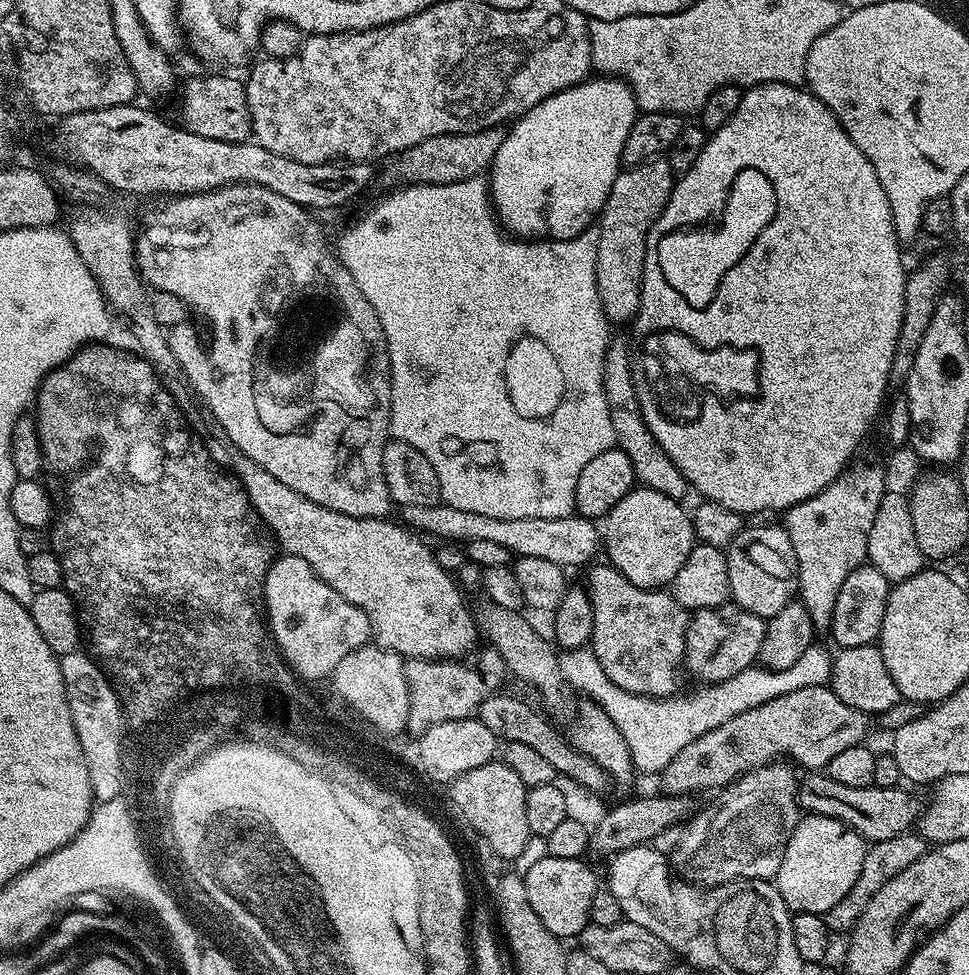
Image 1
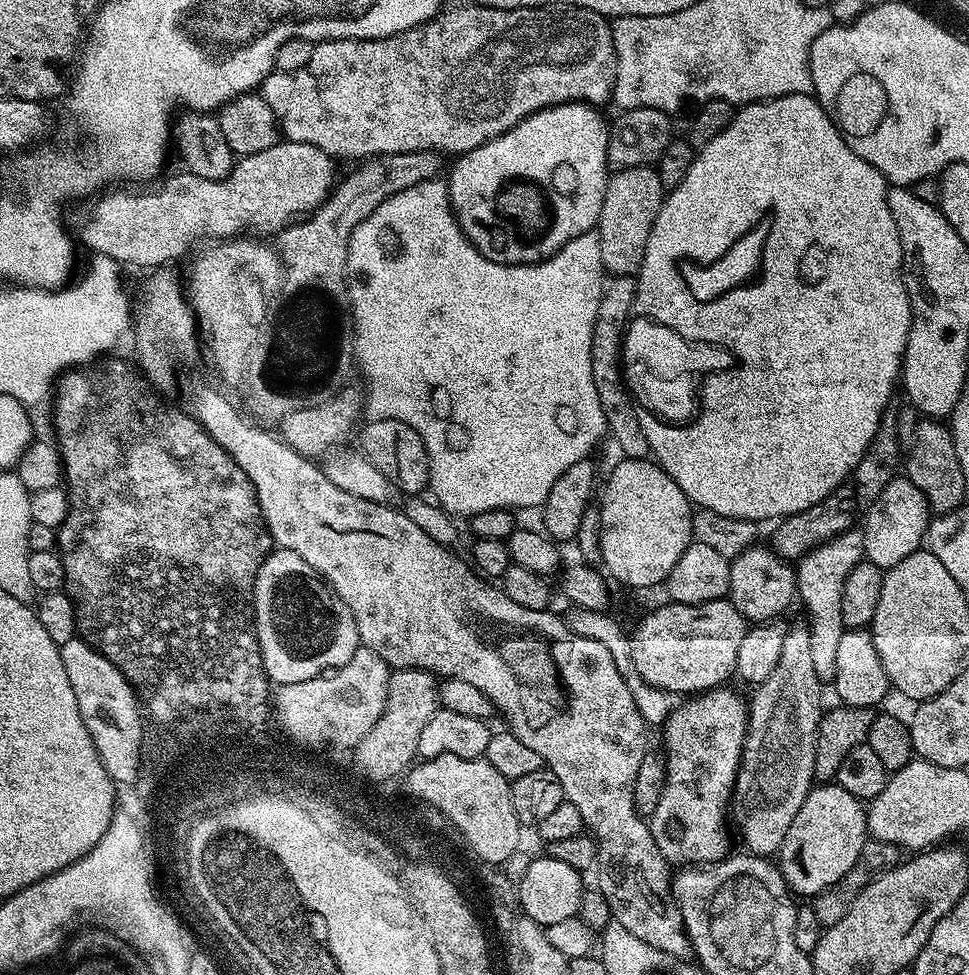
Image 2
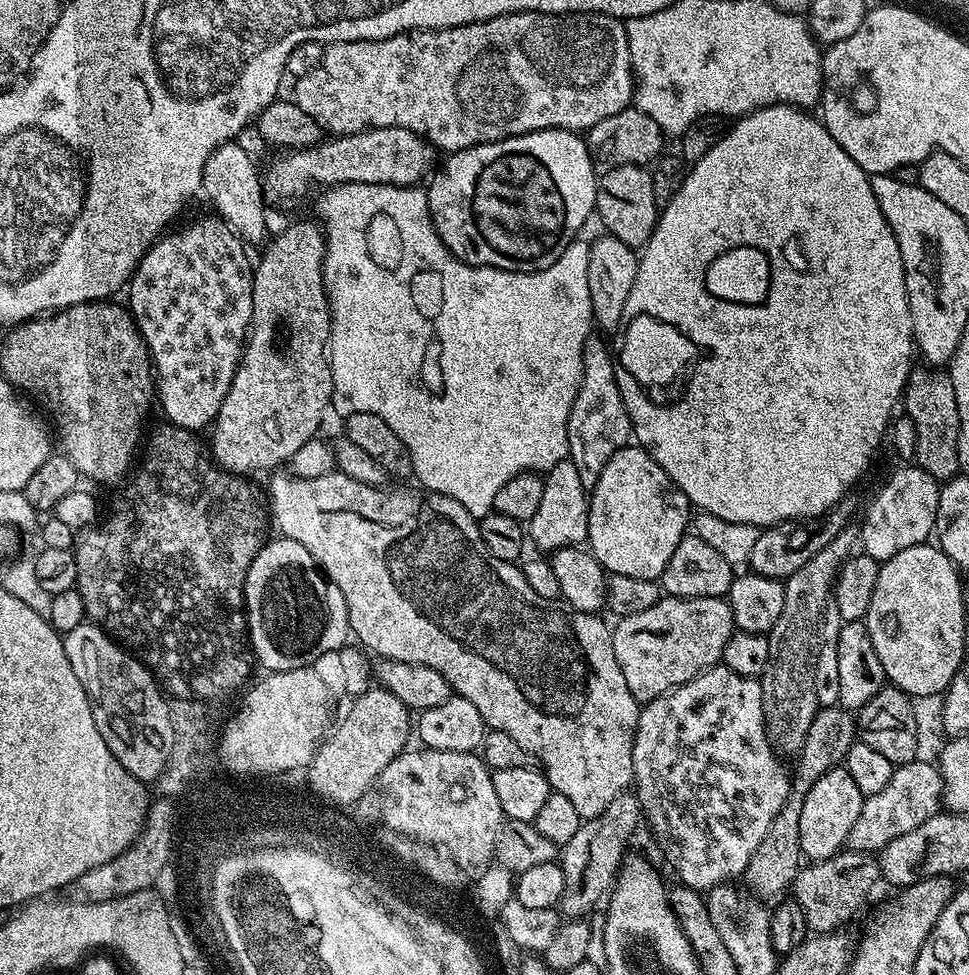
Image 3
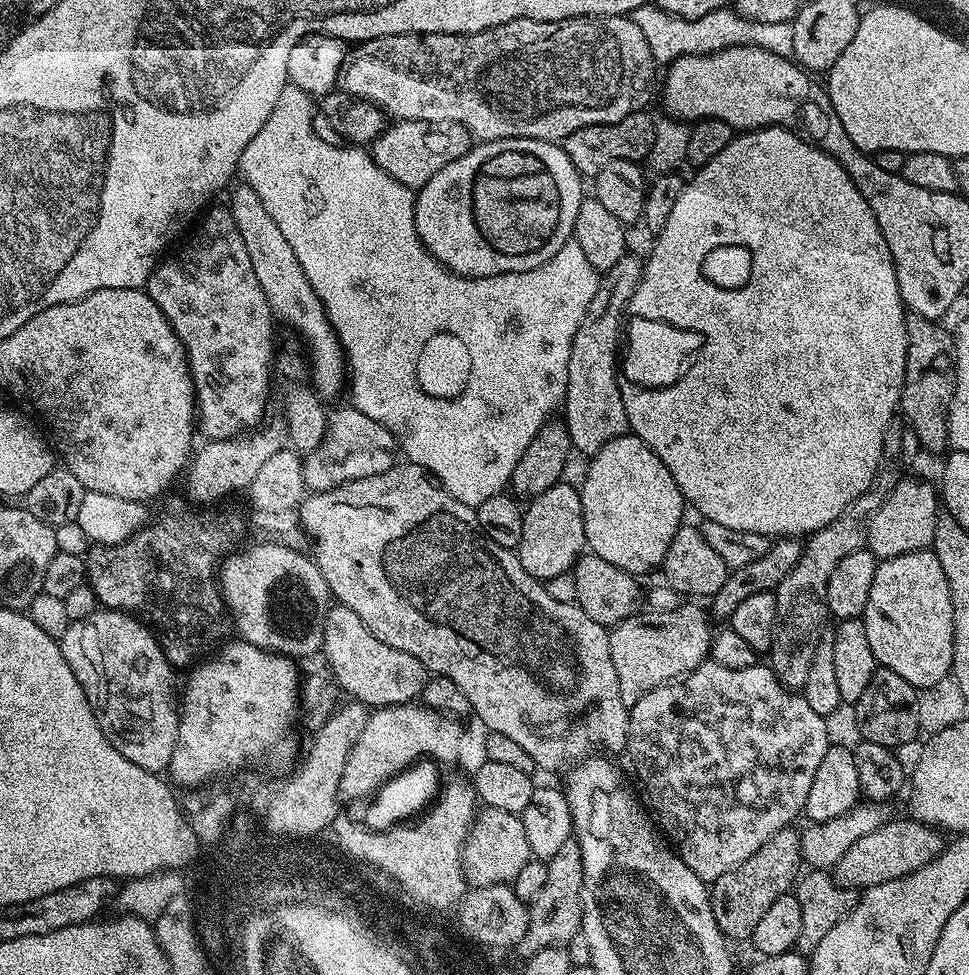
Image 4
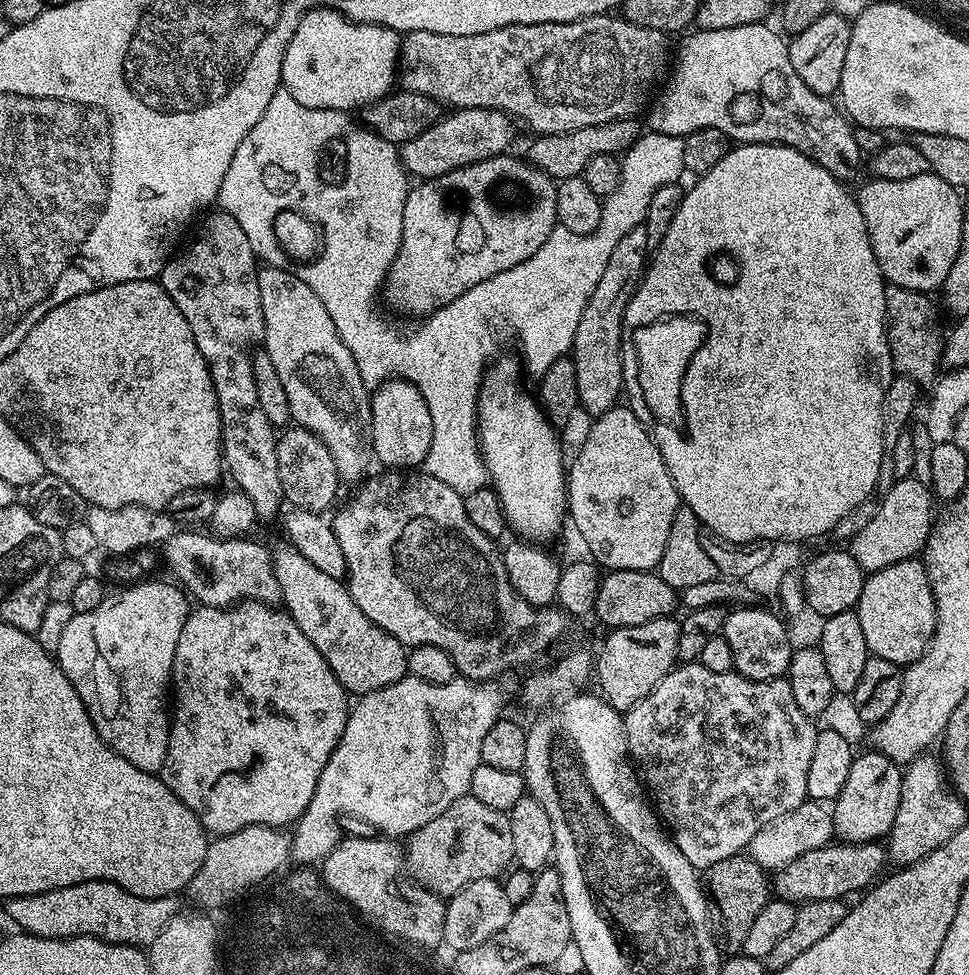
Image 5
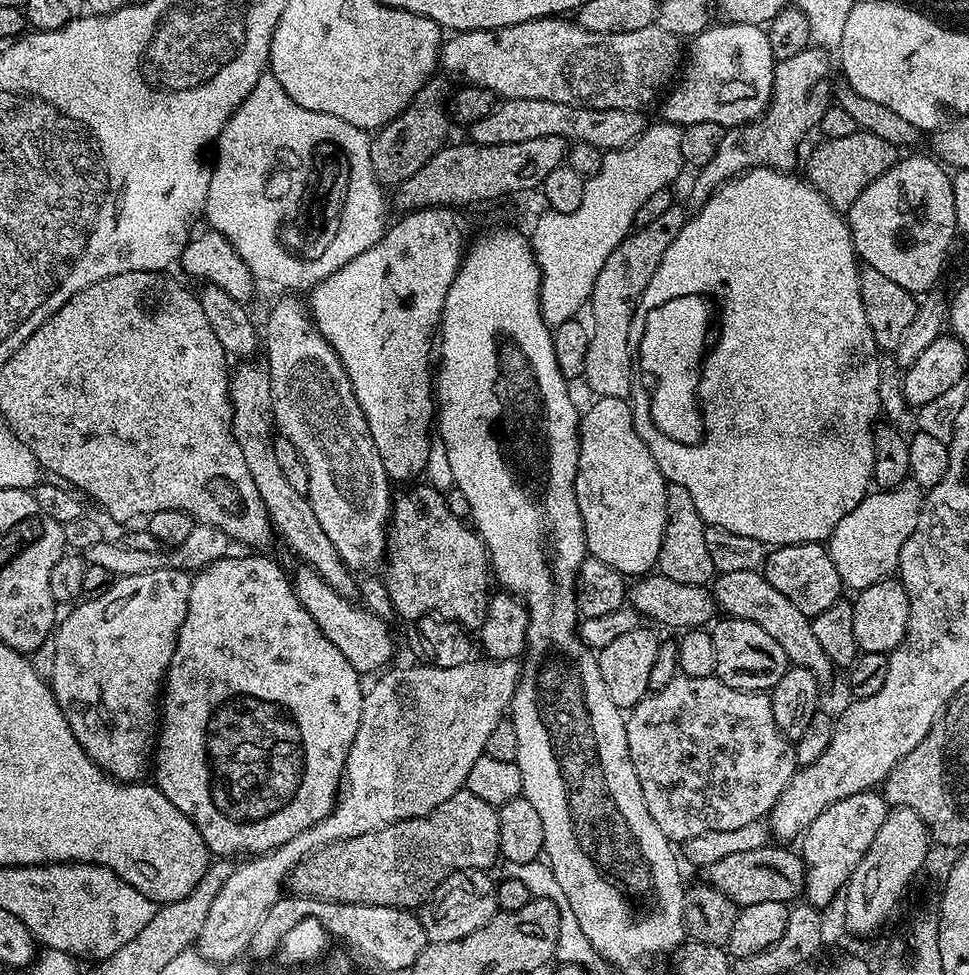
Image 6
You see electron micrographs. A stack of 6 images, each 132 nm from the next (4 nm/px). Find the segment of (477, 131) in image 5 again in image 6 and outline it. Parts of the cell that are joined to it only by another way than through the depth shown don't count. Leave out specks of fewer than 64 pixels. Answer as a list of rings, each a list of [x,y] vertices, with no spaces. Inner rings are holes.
[[[542,98],[521,100],[501,99],[486,118],[471,125],[471,143],[505,144],[506,142],[530,142],[530,138],[557,136],[569,142],[583,142],[601,150],[625,148],[643,134],[646,127],[645,113],[631,108],[598,110],[566,102],[546,102]]]

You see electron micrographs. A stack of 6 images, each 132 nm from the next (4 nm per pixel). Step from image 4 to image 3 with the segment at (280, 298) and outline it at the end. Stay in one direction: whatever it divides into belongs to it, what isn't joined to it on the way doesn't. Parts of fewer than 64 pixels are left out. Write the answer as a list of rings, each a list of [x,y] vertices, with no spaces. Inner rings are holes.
[[[229,142],[218,146],[218,150],[214,150],[214,154],[210,154],[210,158],[206,158],[206,166],[202,170],[202,182],[200,183],[203,195],[208,195],[208,200],[213,204],[215,215],[227,222],[236,235],[244,241],[245,245],[253,246],[252,244],[263,245],[268,232],[268,212],[264,209],[266,197],[264,195],[264,185],[262,183],[262,172],[252,161],[252,156],[246,149],[240,145],[240,142]]]

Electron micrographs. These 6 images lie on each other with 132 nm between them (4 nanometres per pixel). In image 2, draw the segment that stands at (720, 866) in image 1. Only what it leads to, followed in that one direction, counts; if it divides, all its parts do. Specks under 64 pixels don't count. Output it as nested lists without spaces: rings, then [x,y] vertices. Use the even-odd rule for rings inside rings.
[[[796,624],[793,628],[789,627],[782,638],[782,654],[778,658],[777,665],[770,674],[770,678],[766,678],[766,682],[755,685],[756,692],[750,696],[748,704],[748,733],[744,739],[744,749],[742,750],[742,758],[740,759],[740,769],[736,775],[736,786],[734,789],[734,824],[740,827],[740,836],[744,839],[744,844],[749,853],[754,856],[763,856],[772,858],[777,855],[782,846],[782,842],[786,838],[786,830],[790,830],[790,822],[794,822],[794,814],[798,814],[798,810],[802,810],[802,802],[806,802],[809,790],[814,786],[816,775],[814,774],[814,750],[816,749],[816,731],[820,725],[822,715],[822,707],[820,708],[820,688],[822,682],[818,678],[818,674],[814,674],[814,658],[810,651],[810,630],[808,624]]]

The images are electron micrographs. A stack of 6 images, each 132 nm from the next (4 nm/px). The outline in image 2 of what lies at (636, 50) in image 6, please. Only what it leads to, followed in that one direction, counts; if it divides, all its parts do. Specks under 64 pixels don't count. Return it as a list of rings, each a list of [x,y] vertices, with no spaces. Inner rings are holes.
[[[477,6],[477,8],[460,8],[457,12],[445,11],[443,14],[437,15],[435,18],[428,21],[427,24],[412,28],[409,32],[400,32],[397,36],[387,36],[381,40],[325,40],[317,43],[312,50],[310,62],[306,62],[306,66],[302,66],[293,72],[277,72],[275,70],[268,73],[264,77],[262,85],[262,95],[264,101],[270,106],[270,110],[278,121],[278,128],[281,133],[284,132],[289,141],[294,144],[312,144],[315,148],[321,148],[329,157],[332,156],[364,156],[360,158],[372,158],[377,154],[391,154],[393,152],[418,152],[421,150],[439,150],[444,152],[456,152],[455,154],[463,154],[469,152],[472,148],[477,148],[478,145],[486,143],[488,140],[494,139],[496,136],[502,135],[503,132],[513,128],[515,124],[519,124],[521,120],[531,116],[532,113],[540,111],[541,108],[550,108],[553,104],[566,104],[572,102],[587,102],[593,106],[600,106],[600,103],[606,101],[612,95],[612,87],[616,84],[616,51],[614,50],[614,42],[612,41],[612,25],[609,17],[598,14],[594,10],[586,10],[585,8],[570,8],[561,6],[561,8],[551,8],[545,6],[543,8],[485,8]]]

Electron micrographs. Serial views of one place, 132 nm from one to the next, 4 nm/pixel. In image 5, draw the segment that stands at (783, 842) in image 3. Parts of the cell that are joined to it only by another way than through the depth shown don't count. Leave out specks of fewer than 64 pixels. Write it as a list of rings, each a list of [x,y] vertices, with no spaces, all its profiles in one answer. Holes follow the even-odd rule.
[[[741,854],[722,858],[722,862],[714,862],[714,866],[703,873],[702,883],[710,905],[710,919],[717,945],[725,953],[739,953],[744,947],[746,934],[750,931],[754,918],[758,918],[762,906],[769,902],[769,873],[760,868],[756,860]]]

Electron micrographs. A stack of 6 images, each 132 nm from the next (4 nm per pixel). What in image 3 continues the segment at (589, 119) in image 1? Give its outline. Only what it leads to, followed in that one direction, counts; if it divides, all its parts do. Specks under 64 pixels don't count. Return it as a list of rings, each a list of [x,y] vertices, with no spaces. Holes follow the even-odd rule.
[[[547,128],[537,132],[527,132],[521,136],[508,136],[492,144],[479,144],[473,148],[463,148],[447,157],[444,169],[431,177],[432,185],[427,185],[429,212],[432,215],[440,241],[447,246],[464,264],[473,264],[475,268],[500,268],[503,272],[542,272],[570,246],[572,241],[581,235],[580,227],[593,215],[596,206],[596,186],[598,174],[590,162],[587,139],[581,133],[571,132],[565,128]]]

